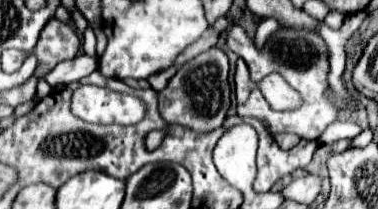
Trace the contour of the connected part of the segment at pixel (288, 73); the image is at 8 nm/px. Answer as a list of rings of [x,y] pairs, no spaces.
[[[233,25],[227,31],[227,45],[233,53],[241,55],[249,67],[251,73],[251,81],[259,83],[263,77],[267,77],[269,73],[279,73],[303,99],[301,107],[291,109],[291,111],[275,111],[271,109],[271,105],[265,101],[261,89],[253,89],[249,99],[241,105],[237,105],[237,115],[239,117],[253,117],[257,121],[261,121],[269,135],[277,135],[277,133],[295,133],[301,139],[309,139],[309,141],[317,141],[323,131],[327,129],[327,125],[331,125],[333,121],[339,119],[339,113],[345,109],[345,103],[339,103],[331,97],[329,85],[327,85],[327,71],[329,71],[329,49],[325,39],[315,31],[315,29],[297,29],[297,27],[279,27],[271,39],[267,39],[267,43],[263,47],[255,45],[255,39],[249,37],[245,33],[245,29],[241,25]]]

